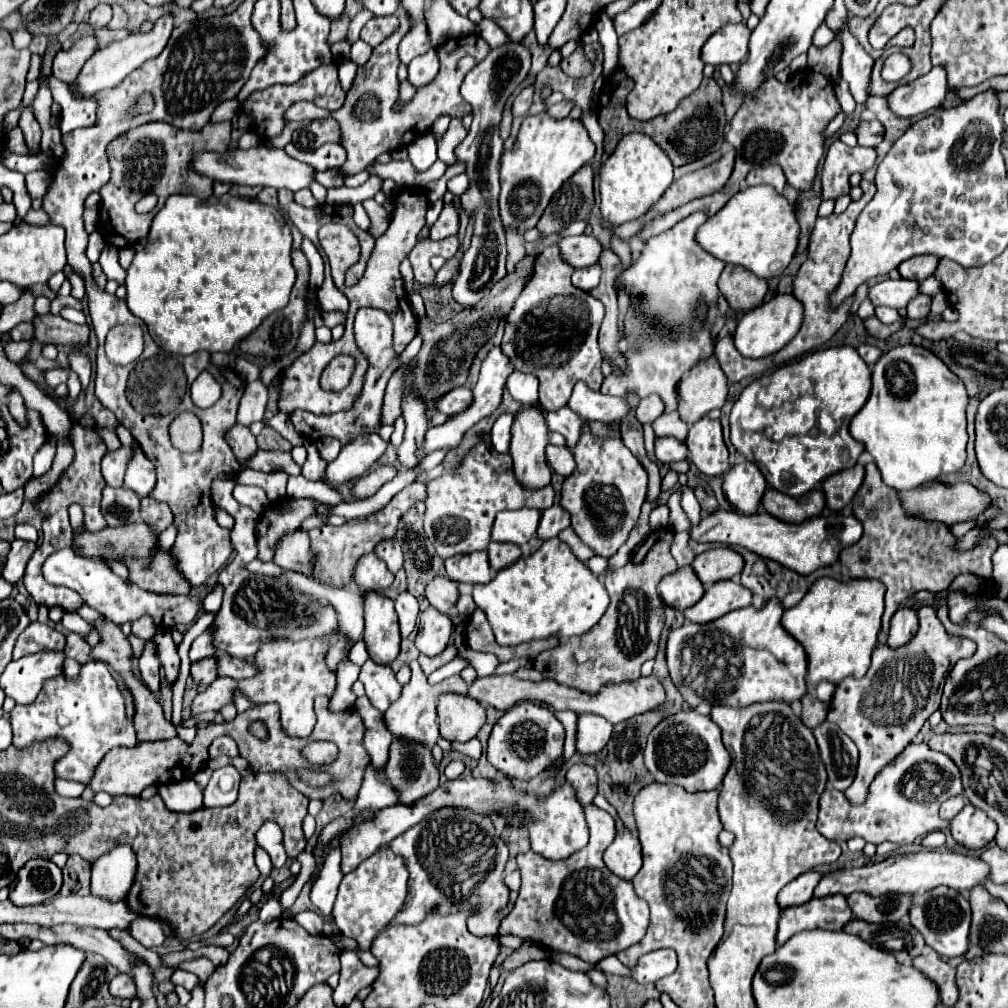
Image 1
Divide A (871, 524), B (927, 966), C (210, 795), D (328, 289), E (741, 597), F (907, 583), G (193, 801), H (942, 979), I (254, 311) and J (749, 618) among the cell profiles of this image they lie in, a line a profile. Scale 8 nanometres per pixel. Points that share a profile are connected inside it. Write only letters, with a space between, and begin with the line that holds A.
A F
B H
C
D
E
G
I
J

